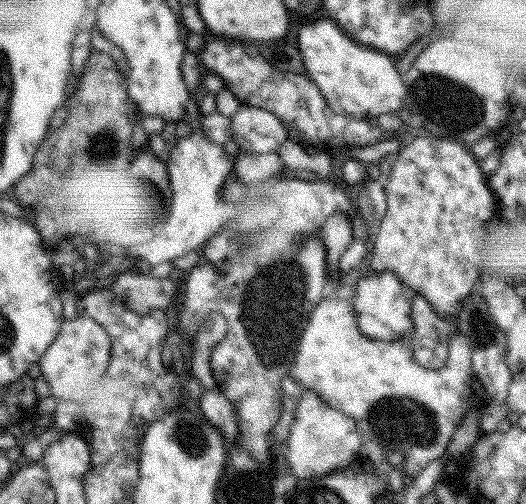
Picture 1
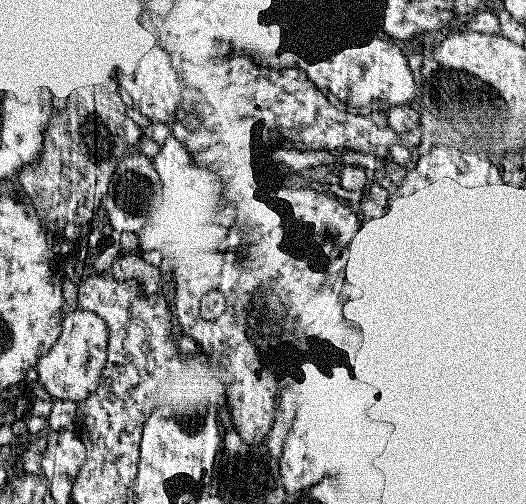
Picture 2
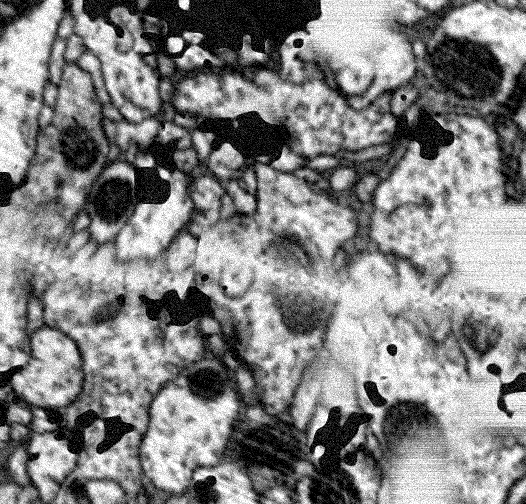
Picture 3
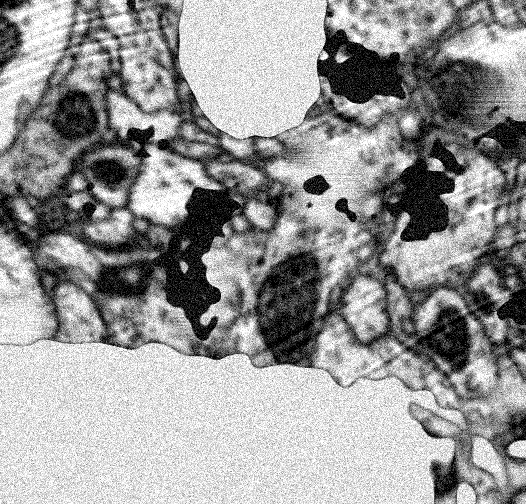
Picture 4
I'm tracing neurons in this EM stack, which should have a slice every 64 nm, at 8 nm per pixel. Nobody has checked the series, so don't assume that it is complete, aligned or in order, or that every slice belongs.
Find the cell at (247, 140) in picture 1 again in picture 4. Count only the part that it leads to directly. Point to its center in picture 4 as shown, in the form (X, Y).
(270, 147)

